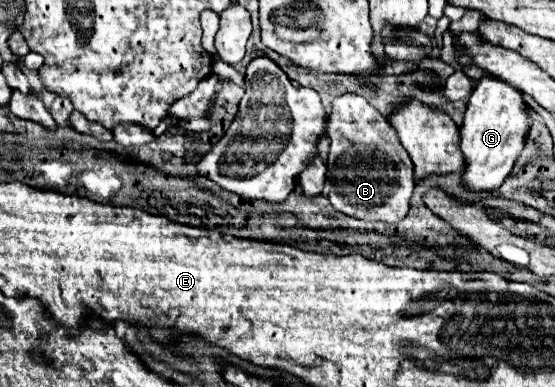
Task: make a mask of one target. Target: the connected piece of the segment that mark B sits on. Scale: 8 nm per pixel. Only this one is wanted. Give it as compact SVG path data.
M344 93L332 101L326 133L330 137L328 173L322 155L312 157L308 169L300 173L302 191L308 197L322 193L328 177L332 183L328 199L340 213L364 221L384 221L388 225L400 223L408 213L410 195L414 191L414 165L400 145L390 121L364 97Z

